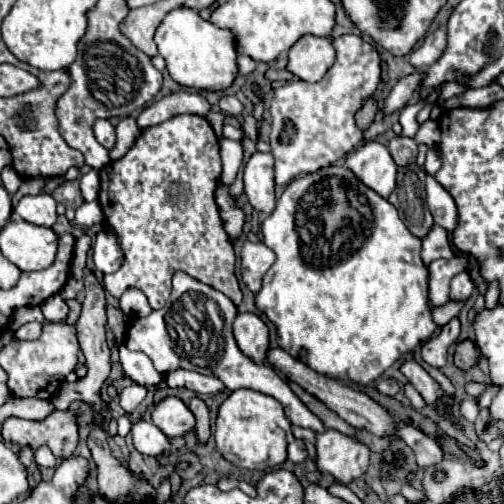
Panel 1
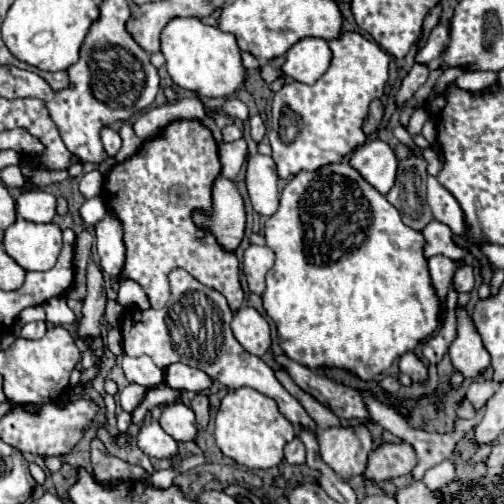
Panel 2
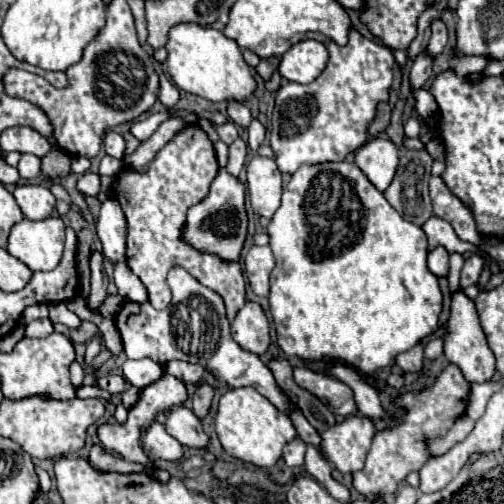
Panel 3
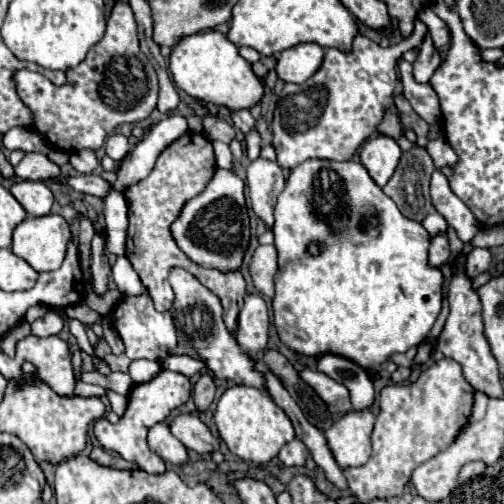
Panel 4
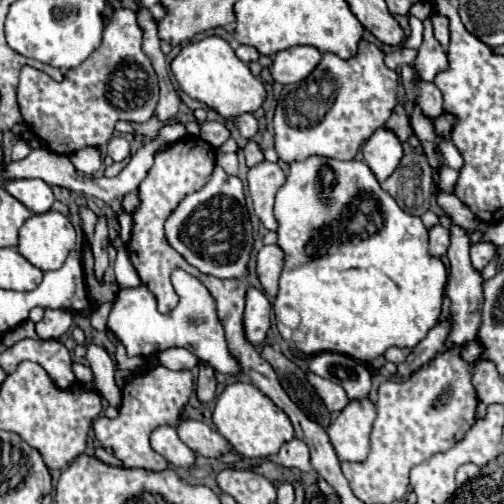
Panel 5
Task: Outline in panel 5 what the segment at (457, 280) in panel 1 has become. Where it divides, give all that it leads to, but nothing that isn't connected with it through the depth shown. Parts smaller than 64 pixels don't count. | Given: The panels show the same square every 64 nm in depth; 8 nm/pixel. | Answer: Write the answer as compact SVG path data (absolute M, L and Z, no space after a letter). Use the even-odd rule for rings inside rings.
M478 242L478 244L474 244L472 250L470 250L474 268L476 268L476 270L482 270L482 268L490 262L490 258L492 258L494 254L496 254L494 242Z

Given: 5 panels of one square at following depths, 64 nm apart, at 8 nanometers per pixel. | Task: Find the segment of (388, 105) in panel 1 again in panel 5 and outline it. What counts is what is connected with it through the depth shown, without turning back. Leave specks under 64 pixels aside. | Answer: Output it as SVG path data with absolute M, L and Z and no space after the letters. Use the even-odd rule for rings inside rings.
M432 8L432 14L424 20L424 42L418 50L418 58L414 62L414 68L424 82L432 82L438 72L448 70L448 56L442 50L440 42L432 34L432 16L436 16L436 8Z

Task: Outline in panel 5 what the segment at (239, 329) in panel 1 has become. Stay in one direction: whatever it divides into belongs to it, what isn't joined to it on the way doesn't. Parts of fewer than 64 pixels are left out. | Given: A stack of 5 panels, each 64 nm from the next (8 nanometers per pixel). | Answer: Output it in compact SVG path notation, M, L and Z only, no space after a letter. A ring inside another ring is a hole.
M254 286L246 292L246 310L244 310L244 332L250 344L258 346L264 342L270 328L270 302L266 294Z

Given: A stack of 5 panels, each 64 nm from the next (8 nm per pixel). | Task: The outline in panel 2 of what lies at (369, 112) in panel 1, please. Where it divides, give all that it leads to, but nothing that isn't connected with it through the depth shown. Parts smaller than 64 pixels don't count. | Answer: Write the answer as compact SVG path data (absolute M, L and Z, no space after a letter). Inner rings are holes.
M374 100L374 102L370 104L370 112L368 112L368 118L366 118L362 130L364 130L366 134L372 134L372 132L382 124L382 118L384 118L384 106L382 106L380 100Z

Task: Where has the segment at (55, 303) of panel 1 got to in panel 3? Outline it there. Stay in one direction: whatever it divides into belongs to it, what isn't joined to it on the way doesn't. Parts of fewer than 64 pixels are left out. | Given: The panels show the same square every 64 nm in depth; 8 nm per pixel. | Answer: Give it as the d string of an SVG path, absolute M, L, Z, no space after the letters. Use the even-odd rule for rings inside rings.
M60 302L60 304L50 304L50 320L52 322L62 322L62 324L66 324L68 328L80 328L80 318L74 314L74 312L70 312L68 308L66 308L66 304L64 302Z

